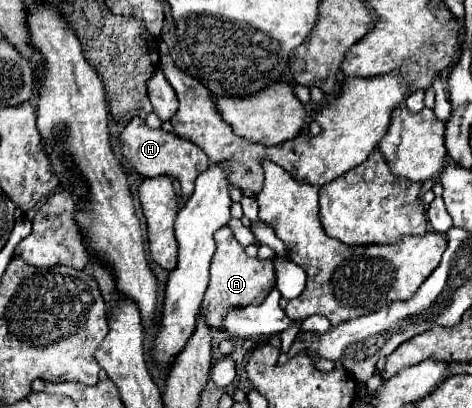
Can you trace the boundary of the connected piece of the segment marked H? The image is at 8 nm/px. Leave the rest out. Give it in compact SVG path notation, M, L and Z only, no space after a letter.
M134 117L120 135L122 155L124 159L142 175L142 177L158 177L160 173L174 175L180 181L182 199L188 199L194 193L194 181L200 173L210 167L206 153L188 139L180 139L176 133L166 133L162 129L150 129L140 117Z

